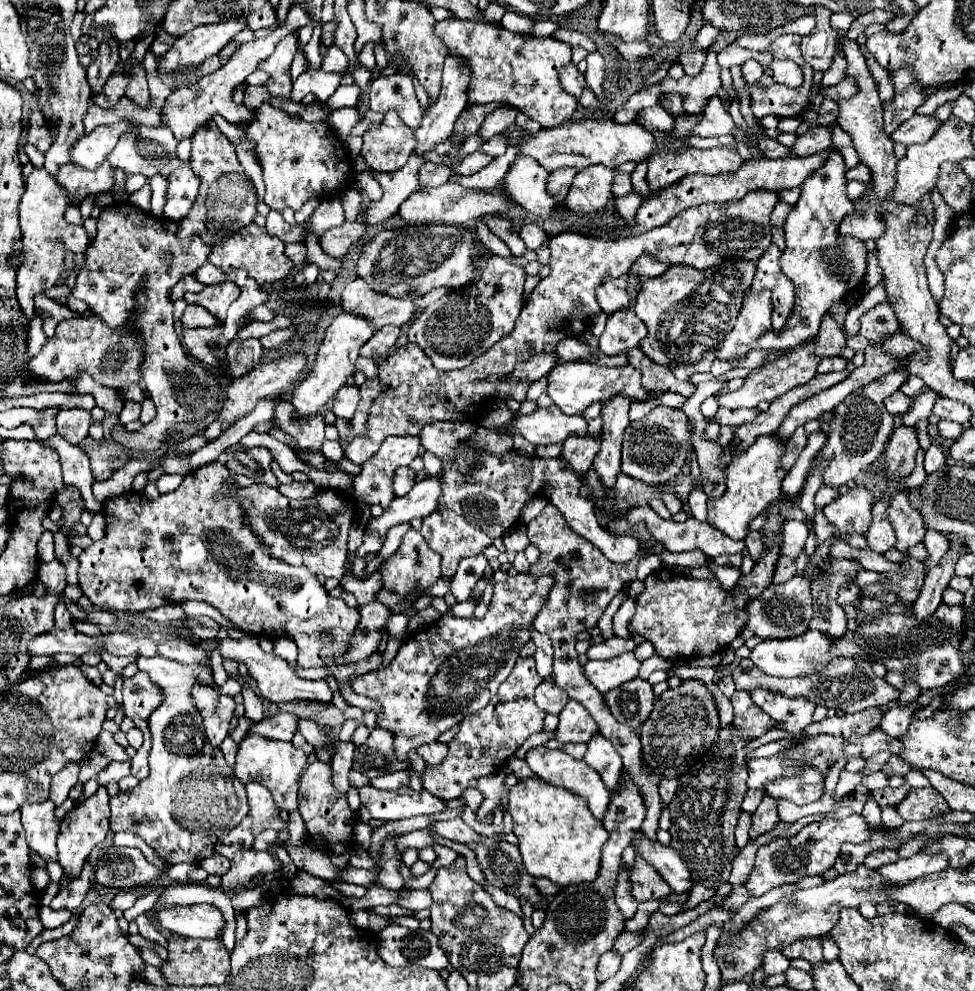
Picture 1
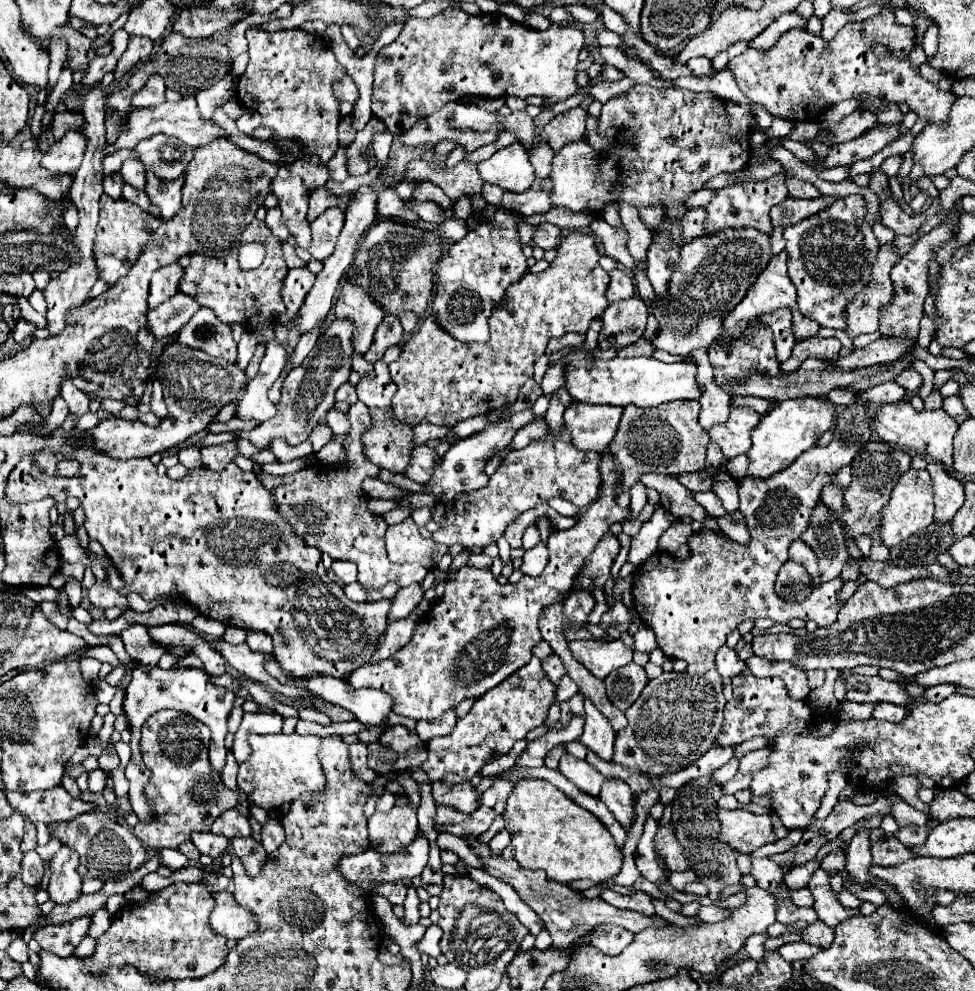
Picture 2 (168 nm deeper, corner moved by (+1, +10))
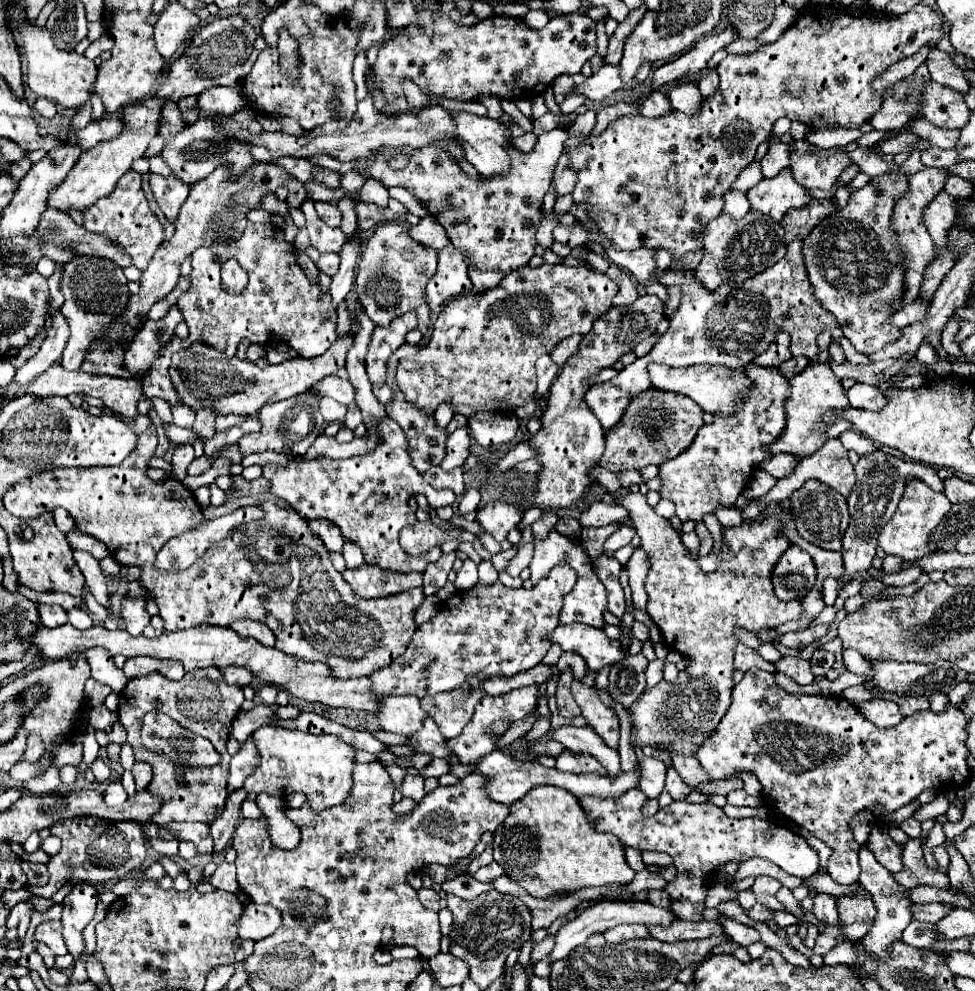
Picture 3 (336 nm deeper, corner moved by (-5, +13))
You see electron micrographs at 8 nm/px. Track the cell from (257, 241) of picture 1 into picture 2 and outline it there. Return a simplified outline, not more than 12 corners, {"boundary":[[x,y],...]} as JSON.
{"boundary":[[254,219],[240,245],[266,259],[190,255],[180,293],[226,325],[274,325],[288,273],[282,243]]}

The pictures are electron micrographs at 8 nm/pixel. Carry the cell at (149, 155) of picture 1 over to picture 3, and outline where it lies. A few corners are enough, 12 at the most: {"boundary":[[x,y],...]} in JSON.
{"boundary":[[198,120],[170,138],[160,156],[176,178],[194,184],[230,162],[252,166],[246,146]]}

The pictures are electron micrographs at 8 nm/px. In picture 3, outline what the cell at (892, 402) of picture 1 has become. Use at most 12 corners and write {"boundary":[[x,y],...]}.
{"boundary":[[854,384],[848,392],[852,408],[882,410],[886,394],[878,386]]}

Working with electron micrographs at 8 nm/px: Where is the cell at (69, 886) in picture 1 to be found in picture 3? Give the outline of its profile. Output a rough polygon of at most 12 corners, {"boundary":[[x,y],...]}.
{"boundary":[[18,902],[6,920],[8,930],[16,930],[24,938],[34,904]]}

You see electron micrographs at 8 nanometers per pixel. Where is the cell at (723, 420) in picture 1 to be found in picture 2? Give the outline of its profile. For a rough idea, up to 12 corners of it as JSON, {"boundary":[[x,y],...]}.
{"boundary":[[698,401],[626,405],[608,451],[620,491],[702,471]]}

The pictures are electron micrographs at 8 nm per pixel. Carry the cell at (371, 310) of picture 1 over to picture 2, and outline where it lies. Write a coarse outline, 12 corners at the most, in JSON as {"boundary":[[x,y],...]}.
{"boundary":[[344,283],[334,311],[356,323],[354,351],[370,349],[384,311],[354,283]]}

